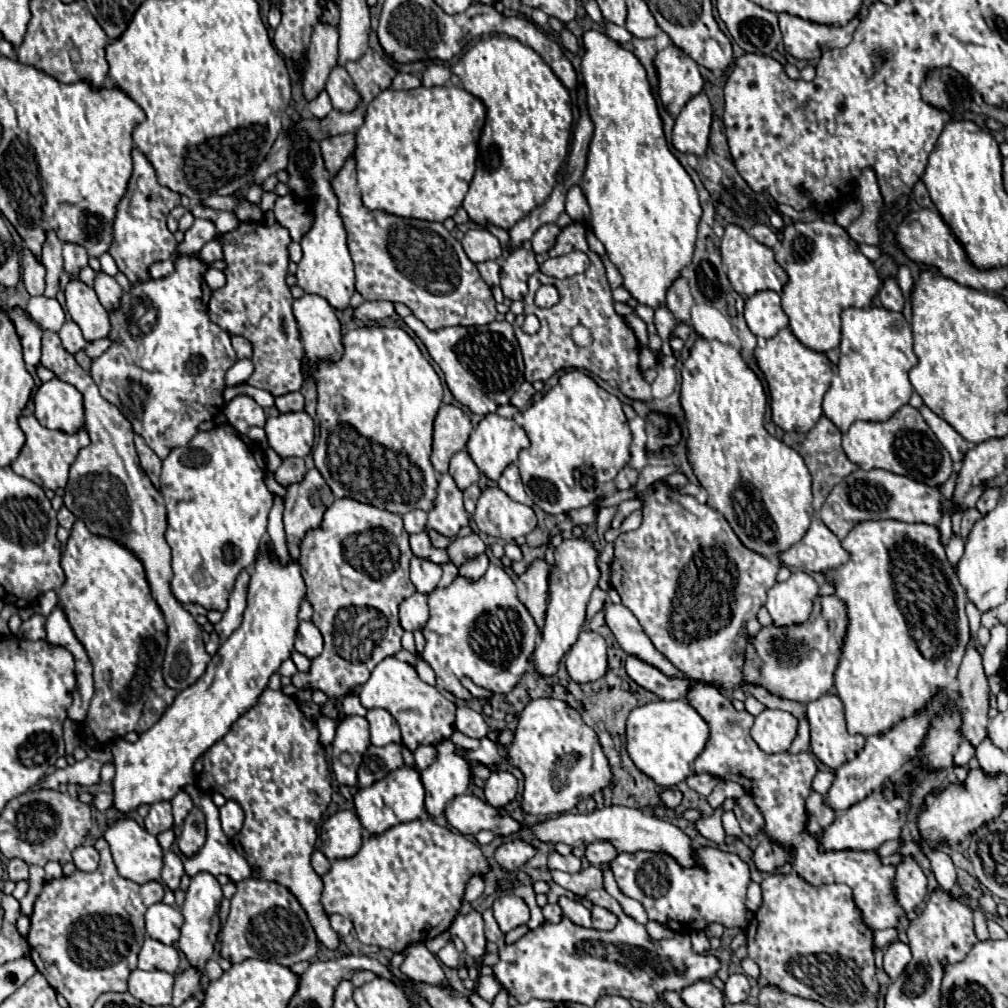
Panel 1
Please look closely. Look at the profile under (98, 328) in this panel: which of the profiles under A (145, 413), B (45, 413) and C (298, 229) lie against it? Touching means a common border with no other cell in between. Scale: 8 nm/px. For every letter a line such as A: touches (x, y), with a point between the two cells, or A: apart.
A: touches (110, 325)
B: apart
C: apart

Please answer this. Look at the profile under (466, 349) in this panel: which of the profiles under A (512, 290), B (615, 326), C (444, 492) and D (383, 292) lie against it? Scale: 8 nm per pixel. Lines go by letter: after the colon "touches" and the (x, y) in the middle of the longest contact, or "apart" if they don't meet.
A: apart
B: touches (521, 354)
C: apart
D: touches (449, 326)

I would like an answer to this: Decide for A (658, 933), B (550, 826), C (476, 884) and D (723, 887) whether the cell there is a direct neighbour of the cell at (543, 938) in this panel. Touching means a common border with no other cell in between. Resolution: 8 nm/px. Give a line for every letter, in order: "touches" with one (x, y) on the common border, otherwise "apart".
A: touches (657, 939)
B: apart
C: apart
D: touches (682, 932)

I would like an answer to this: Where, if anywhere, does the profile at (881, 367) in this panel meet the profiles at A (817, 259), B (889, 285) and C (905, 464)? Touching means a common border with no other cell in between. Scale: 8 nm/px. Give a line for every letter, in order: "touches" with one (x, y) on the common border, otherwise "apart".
A: touches (840, 319)
B: touches (889, 310)
C: touches (873, 421)

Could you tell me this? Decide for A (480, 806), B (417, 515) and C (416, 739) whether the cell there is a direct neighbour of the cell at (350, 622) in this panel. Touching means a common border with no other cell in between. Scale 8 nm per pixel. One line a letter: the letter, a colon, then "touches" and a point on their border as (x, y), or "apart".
A: apart
B: touches (403, 525)
C: touches (373, 669)

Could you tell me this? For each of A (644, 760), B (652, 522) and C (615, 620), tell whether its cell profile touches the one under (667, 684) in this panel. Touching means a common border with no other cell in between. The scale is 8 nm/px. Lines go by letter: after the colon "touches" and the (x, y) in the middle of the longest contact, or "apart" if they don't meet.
A: touches (671, 699)
B: touches (691, 679)
C: touches (654, 666)

